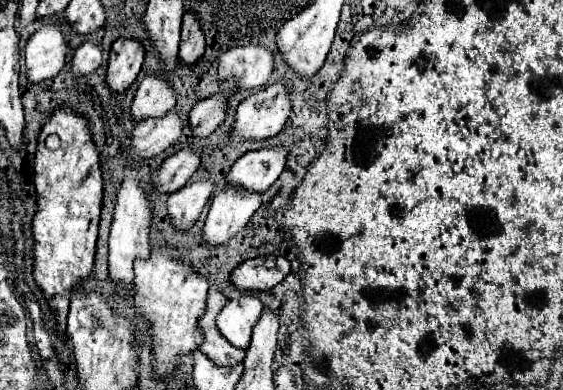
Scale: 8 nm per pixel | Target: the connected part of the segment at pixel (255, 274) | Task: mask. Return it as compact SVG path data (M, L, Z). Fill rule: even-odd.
M257 257L237 265L231 273L231 283L237 291L271 291L289 273L285 257Z

